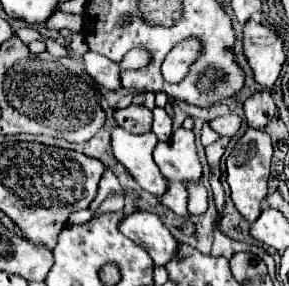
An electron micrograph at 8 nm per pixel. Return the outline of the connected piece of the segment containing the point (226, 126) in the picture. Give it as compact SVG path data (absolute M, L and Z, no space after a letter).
M225 115L225 117L215 119L215 121L209 123L209 125L211 125L211 129L217 131L219 135L229 135L229 137L233 137L233 135L239 131L239 127L241 127L241 119L239 119L237 115Z

